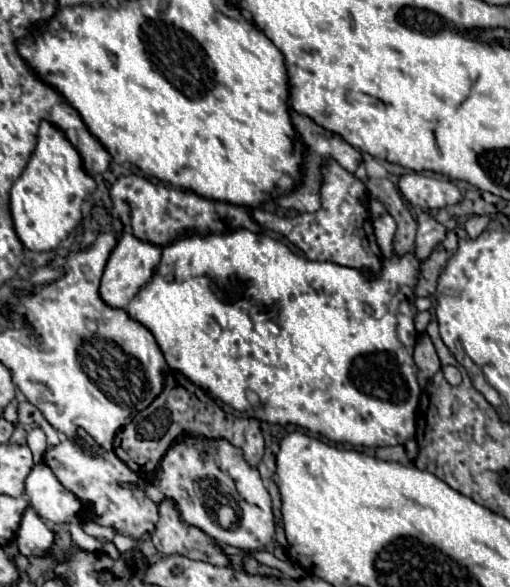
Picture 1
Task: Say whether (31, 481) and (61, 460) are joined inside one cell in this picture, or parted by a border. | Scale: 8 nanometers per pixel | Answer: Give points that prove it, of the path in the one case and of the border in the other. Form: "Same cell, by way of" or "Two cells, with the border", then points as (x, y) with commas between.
Two cells, with the border (44, 462), (54, 471), (57, 479), (85, 504), (84, 518)

